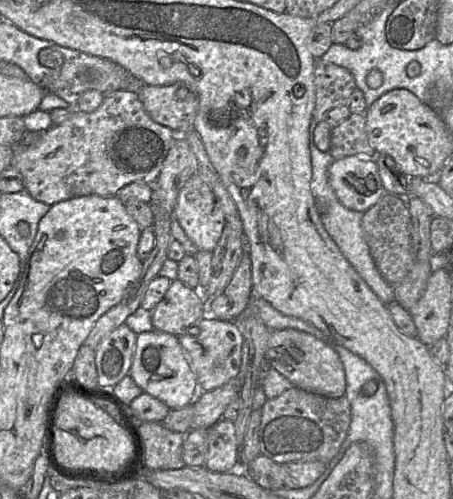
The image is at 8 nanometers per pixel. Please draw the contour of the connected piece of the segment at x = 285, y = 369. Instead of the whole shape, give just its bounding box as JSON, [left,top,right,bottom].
[265,329,346,398]

